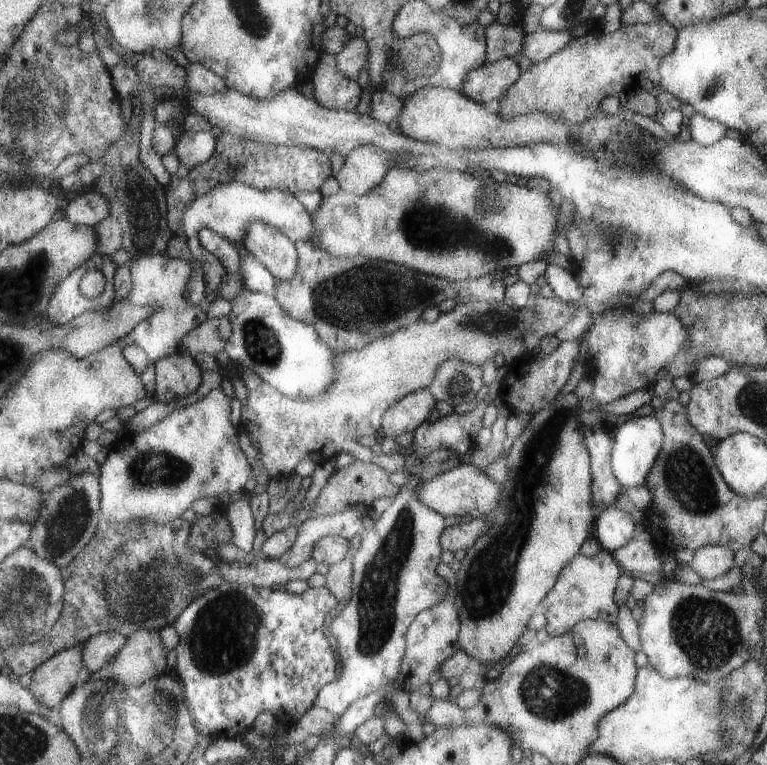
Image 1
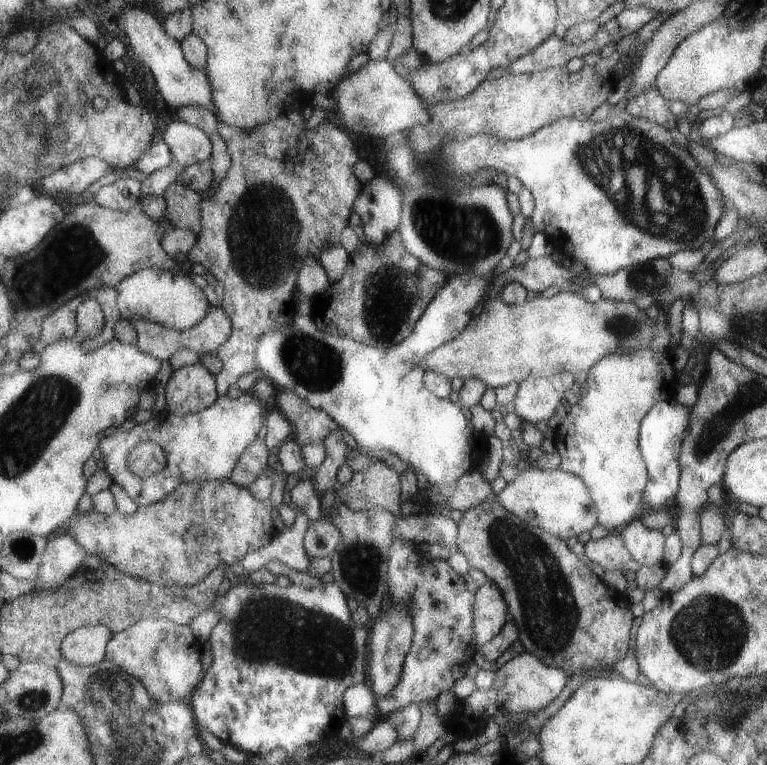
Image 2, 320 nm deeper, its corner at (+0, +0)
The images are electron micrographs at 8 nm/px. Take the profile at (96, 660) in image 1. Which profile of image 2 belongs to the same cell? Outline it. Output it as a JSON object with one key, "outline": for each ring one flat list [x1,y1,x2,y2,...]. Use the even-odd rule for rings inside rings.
{"outline":[[87,625,70,632,62,642,62,655,73,664,96,665,106,660,106,646,114,632,107,625]]}

